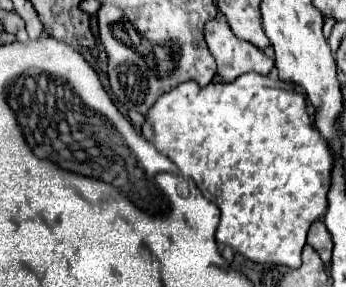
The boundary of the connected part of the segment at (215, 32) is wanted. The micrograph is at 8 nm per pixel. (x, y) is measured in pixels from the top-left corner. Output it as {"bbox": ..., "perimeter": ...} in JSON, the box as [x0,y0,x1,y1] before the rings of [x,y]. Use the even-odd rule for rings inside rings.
{"bbox":[205,20,273,82],"perimeter":[[[219,20],[207,22],[205,42],[217,62],[217,76],[225,82],[231,82],[247,72],[257,72],[265,76],[273,68],[273,60],[267,58],[251,42],[239,40],[231,32],[227,22]]]}

